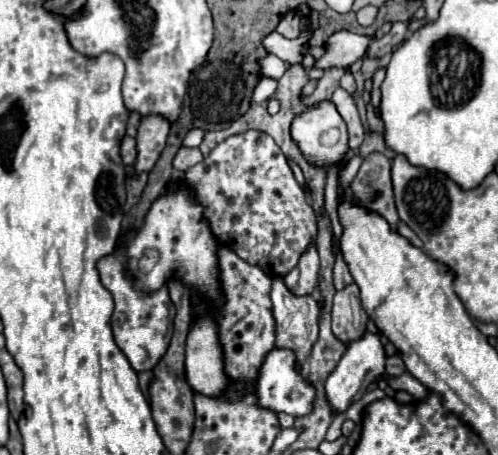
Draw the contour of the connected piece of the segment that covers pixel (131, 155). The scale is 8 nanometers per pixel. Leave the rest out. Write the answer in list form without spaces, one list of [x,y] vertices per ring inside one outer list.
[[[130,136],[122,138],[120,156],[122,156],[124,164],[134,164],[134,160],[136,160],[136,142],[134,142],[134,138],[130,138]]]

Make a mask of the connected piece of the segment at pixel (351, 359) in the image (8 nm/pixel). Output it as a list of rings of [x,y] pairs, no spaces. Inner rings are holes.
[[[364,334],[360,340],[350,342],[346,346],[346,352],[344,352],[340,364],[334,368],[334,372],[328,376],[328,380],[324,384],[330,412],[334,416],[346,412],[354,402],[358,402],[364,396],[370,382],[374,382],[382,372],[384,372],[384,348],[382,348],[382,342],[378,336]]]

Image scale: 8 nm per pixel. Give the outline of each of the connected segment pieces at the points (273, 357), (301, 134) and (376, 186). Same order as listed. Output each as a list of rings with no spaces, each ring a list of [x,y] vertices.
[[[274,348],[262,364],[260,378],[256,384],[256,392],[260,398],[260,406],[270,408],[274,412],[286,412],[290,416],[304,416],[312,410],[312,400],[316,390],[304,382],[302,374],[294,370],[294,352]]]
[[[320,102],[318,106],[298,114],[292,122],[292,138],[300,146],[304,156],[318,166],[330,166],[332,162],[338,162],[348,150],[346,122],[342,120],[342,116],[338,116],[338,110],[334,108],[332,102]]]
[[[370,154],[362,160],[356,178],[350,184],[350,198],[368,212],[380,214],[390,228],[398,230],[398,214],[392,196],[390,160],[382,154]]]

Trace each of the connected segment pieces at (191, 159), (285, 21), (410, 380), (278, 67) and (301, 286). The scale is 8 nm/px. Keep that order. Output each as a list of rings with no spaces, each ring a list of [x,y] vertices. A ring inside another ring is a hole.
[[[180,148],[180,152],[174,158],[174,168],[178,172],[186,172],[188,168],[192,168],[194,164],[198,164],[202,160],[202,152],[198,148]]]
[[[288,10],[282,18],[280,18],[280,22],[278,22],[278,26],[276,26],[276,32],[278,34],[282,34],[284,38],[298,38],[298,34],[300,34],[300,16],[294,12],[294,10]]]
[[[404,372],[398,378],[390,378],[390,386],[394,390],[406,390],[414,400],[426,400],[426,396],[430,394],[428,388],[424,384],[420,384],[414,376],[410,376],[408,372]]]
[[[264,56],[262,60],[258,60],[260,70],[258,70],[258,78],[272,78],[272,80],[280,80],[286,74],[286,64],[278,58],[278,56]]]
[[[310,242],[308,248],[302,252],[296,268],[292,268],[284,276],[284,282],[298,296],[312,294],[316,290],[316,286],[318,286],[318,276],[320,276],[318,270],[320,270],[318,246],[316,246],[316,242]]]

